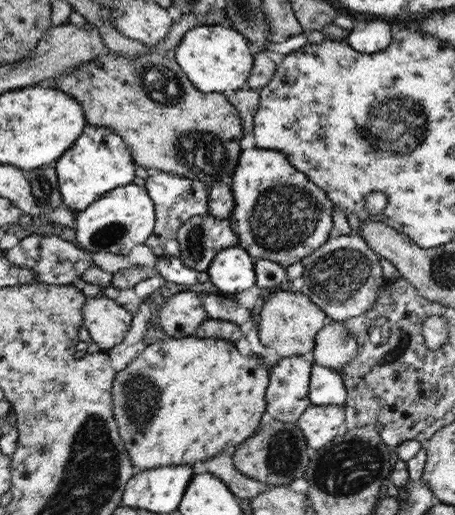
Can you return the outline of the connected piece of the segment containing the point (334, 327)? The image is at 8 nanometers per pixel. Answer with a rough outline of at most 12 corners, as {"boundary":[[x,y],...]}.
{"boundary":[[329,321],[316,335],[312,362],[338,371],[356,358],[357,338]]}

